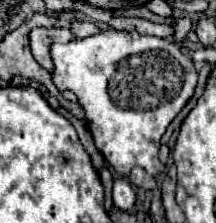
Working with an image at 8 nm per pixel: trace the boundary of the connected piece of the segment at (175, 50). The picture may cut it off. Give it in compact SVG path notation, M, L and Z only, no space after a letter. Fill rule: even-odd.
M101 30L95 36L77 38L67 44L53 44L51 56L55 62L55 86L61 92L71 90L77 96L79 104L85 110L85 120L89 124L93 140L105 160L125 178L129 176L133 166L139 166L153 176L161 174L165 170L165 166L157 158L161 136L193 96L197 84L193 62L185 58L185 54L181 54L179 46L171 40L143 36L135 30ZM121 60L127 60L129 64L123 66L123 104L117 106L109 94L109 76Z

